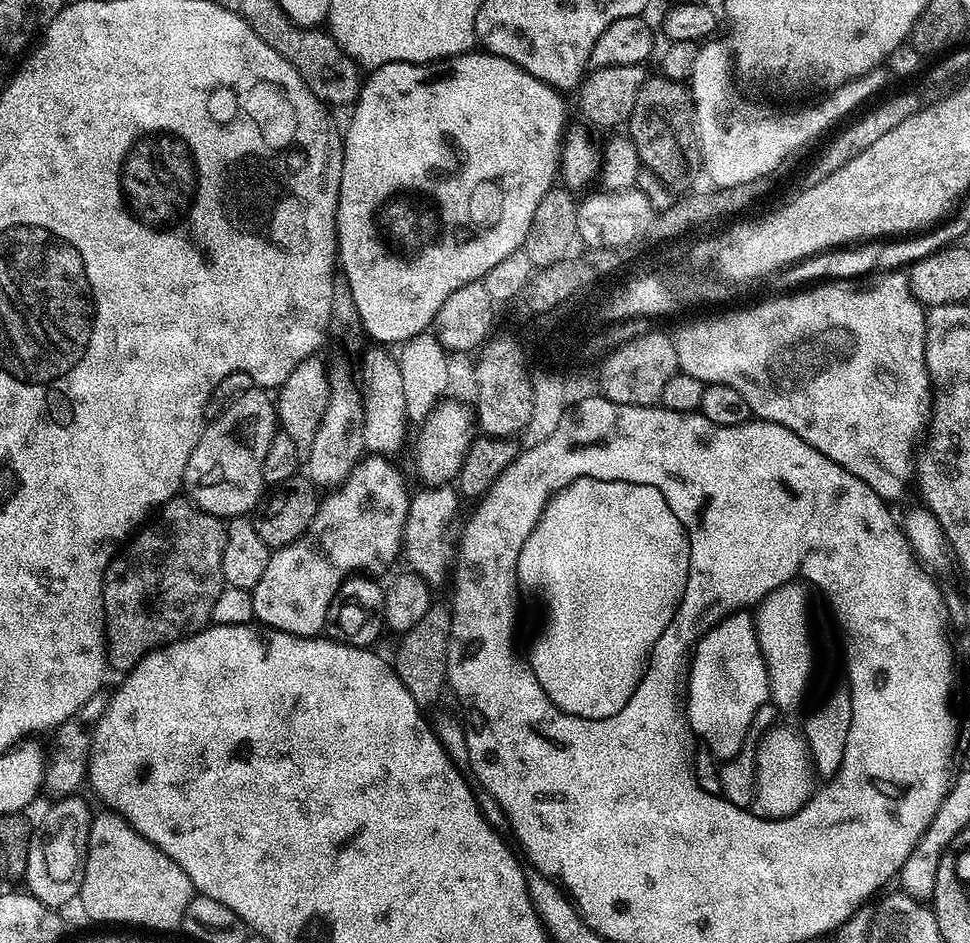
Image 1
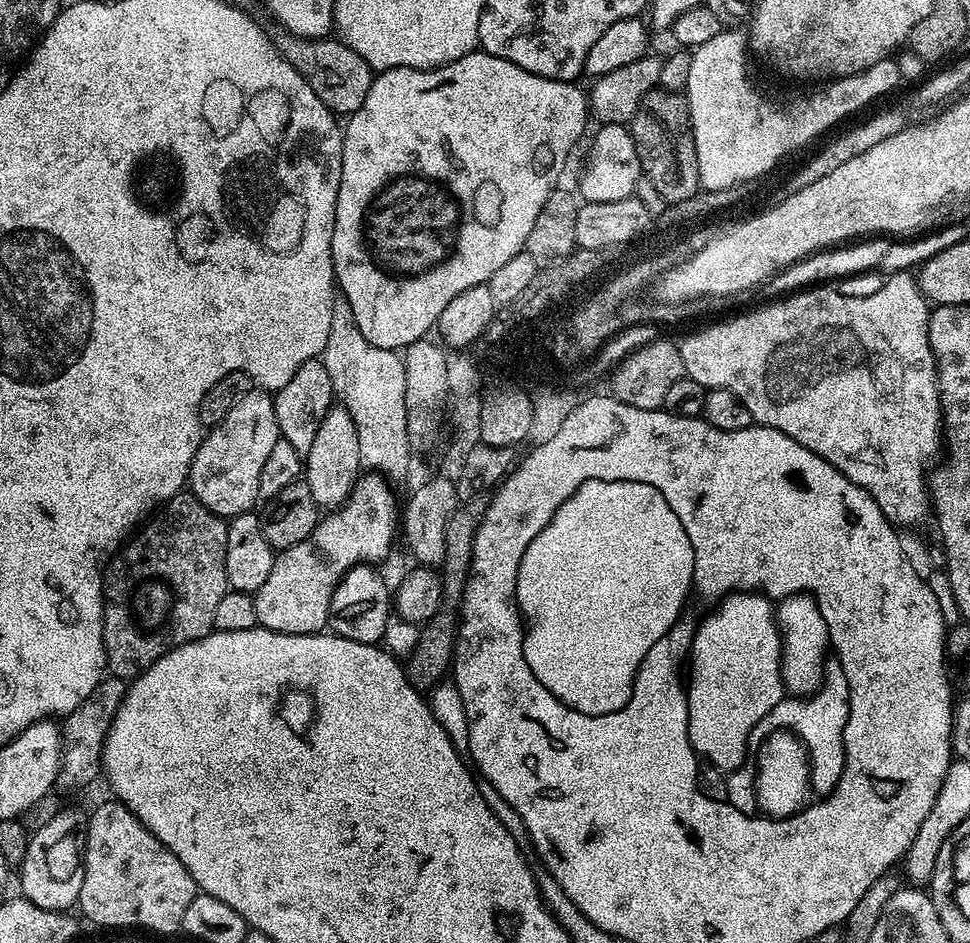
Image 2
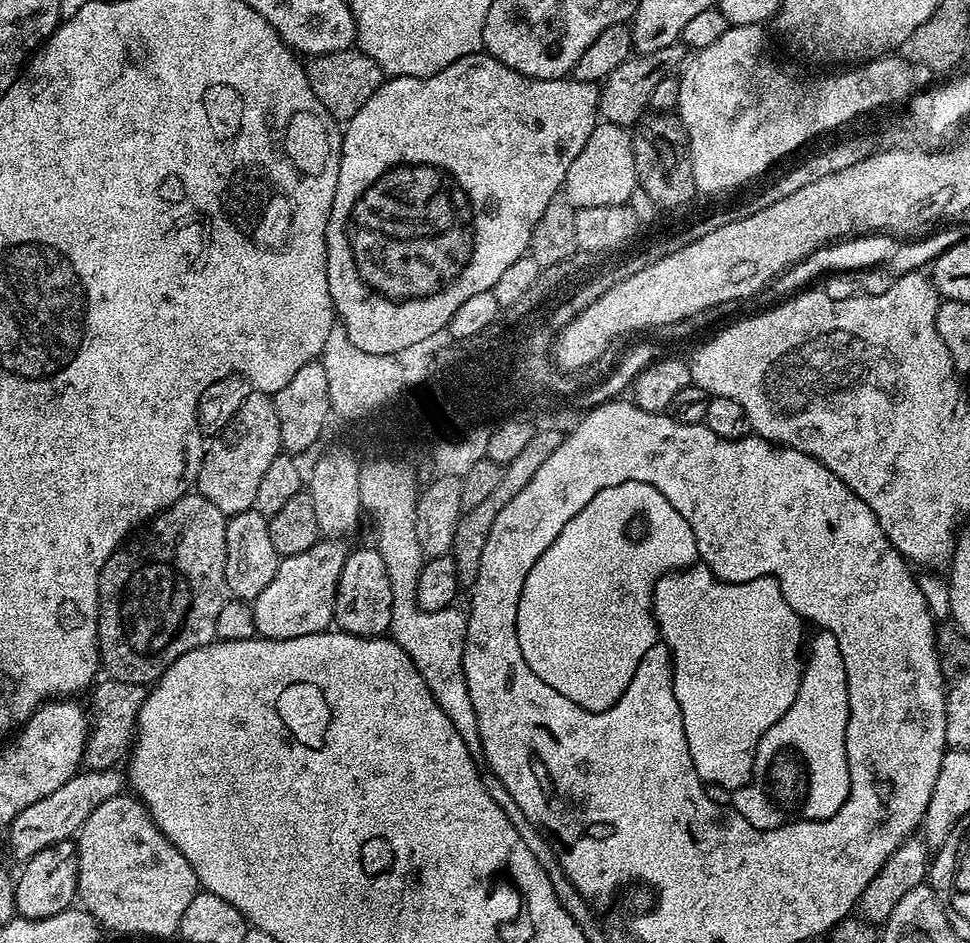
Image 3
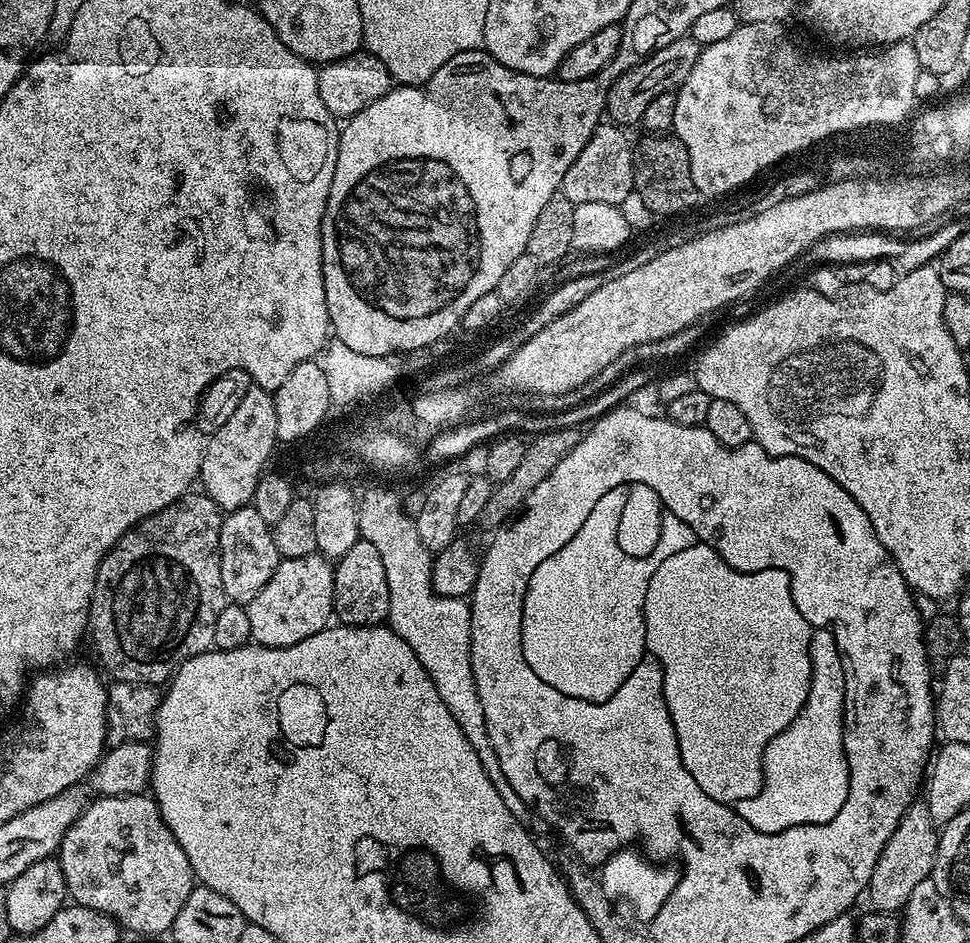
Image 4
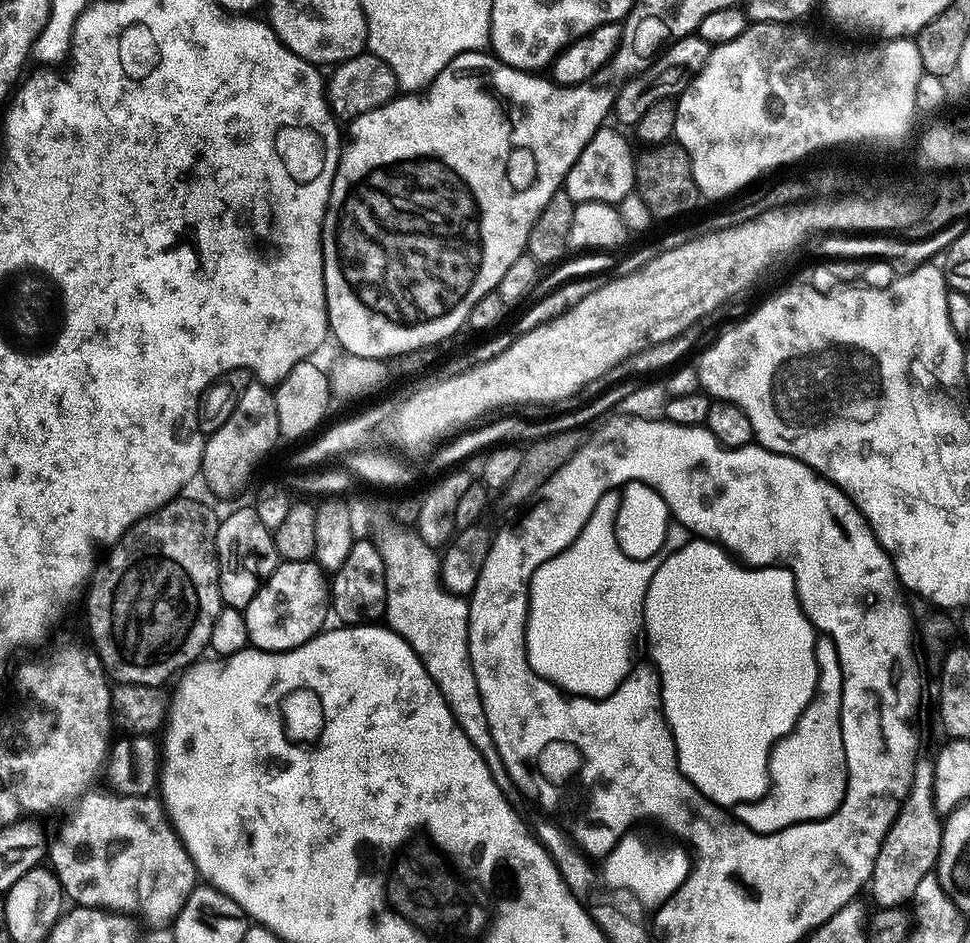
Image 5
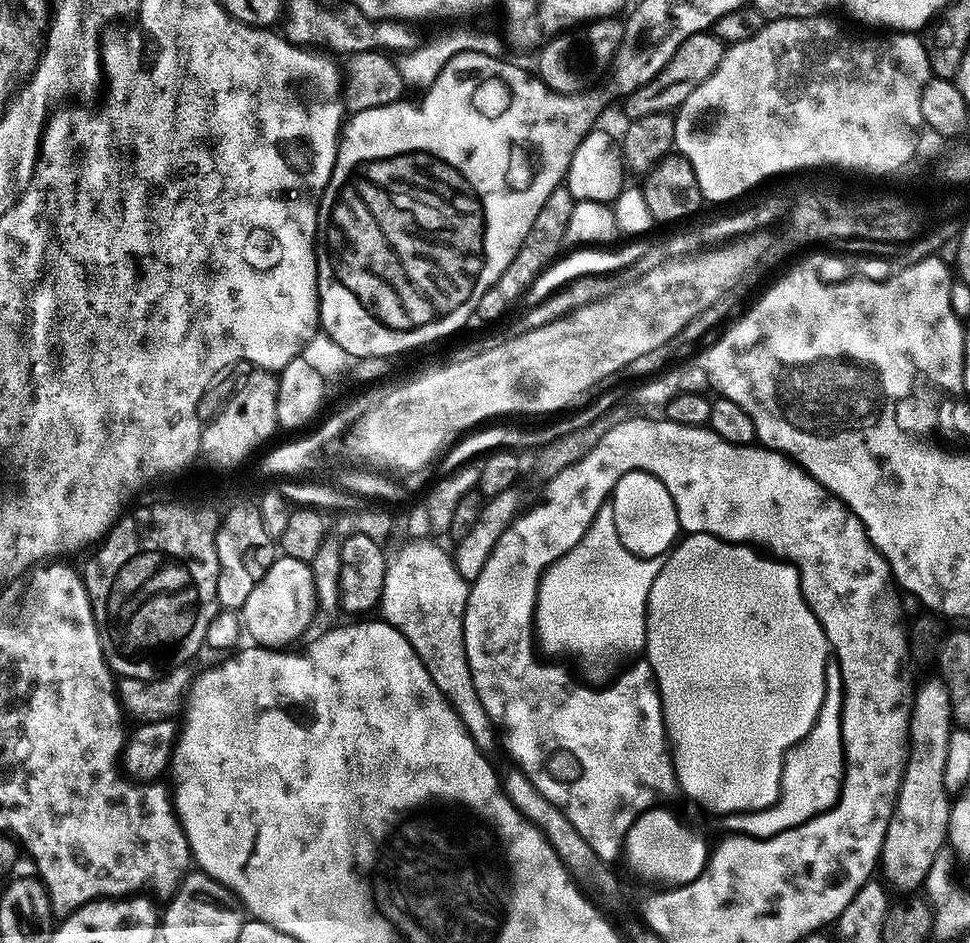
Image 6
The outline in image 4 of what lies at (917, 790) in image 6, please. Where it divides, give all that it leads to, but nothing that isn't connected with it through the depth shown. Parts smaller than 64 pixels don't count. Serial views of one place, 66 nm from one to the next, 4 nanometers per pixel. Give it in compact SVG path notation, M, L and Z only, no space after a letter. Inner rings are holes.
M913 802L905 810L894 834L886 842L882 854L878 854L878 862L874 866L874 874L870 874L870 882L866 889L866 900L878 912L899 913L910 898L918 882L929 879L932 867L936 864L936 841L938 826L930 818L927 803Z

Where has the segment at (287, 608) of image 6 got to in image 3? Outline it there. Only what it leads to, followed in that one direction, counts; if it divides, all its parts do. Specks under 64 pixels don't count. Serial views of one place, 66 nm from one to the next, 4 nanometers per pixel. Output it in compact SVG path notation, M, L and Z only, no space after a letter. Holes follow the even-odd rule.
M321 538L310 550L302 550L302 554L283 557L278 566L278 574L270 581L270 586L258 594L252 604L254 610L254 626L257 633L266 640L289 640L302 638L306 634L318 634L325 631L333 623L332 607L336 604L336 587L342 574L342 566L346 562L349 549L343 548L341 541L336 538Z

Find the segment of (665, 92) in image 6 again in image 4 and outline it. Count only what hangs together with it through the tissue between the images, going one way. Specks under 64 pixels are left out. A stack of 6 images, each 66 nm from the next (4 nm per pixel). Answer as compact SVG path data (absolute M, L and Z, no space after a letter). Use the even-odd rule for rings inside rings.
M690 34L679 36L674 42L670 42L666 46L657 48L647 60L634 67L628 69L627 72L621 72L615 78L616 81L611 81L608 89L608 103L606 105L606 116L611 123L619 126L627 126L626 124L640 124L642 114L646 114L646 106L650 106L650 102L654 102L654 98L659 92L667 92L675 89L677 86L684 83L684 79L690 74L690 70L694 70L694 66L698 62L702 51L702 46Z

